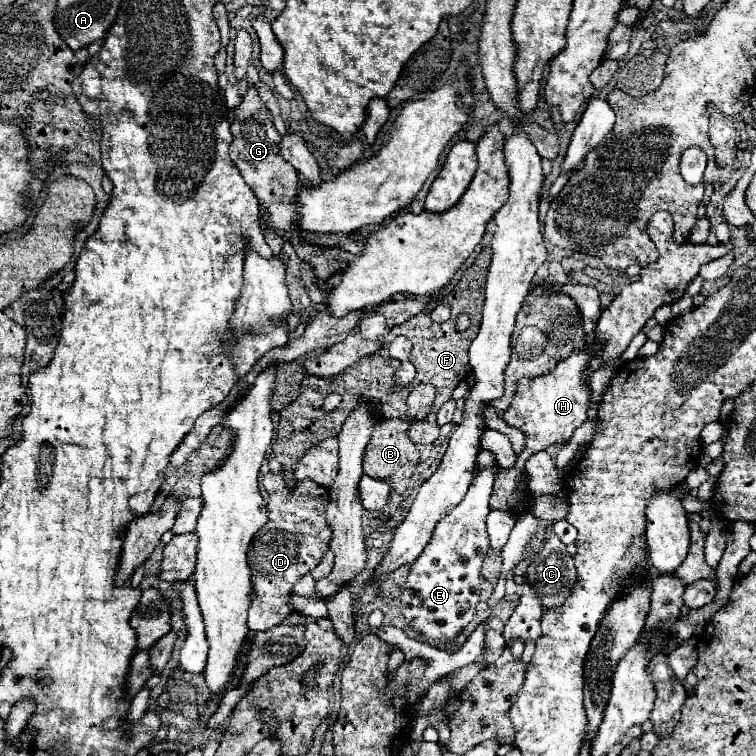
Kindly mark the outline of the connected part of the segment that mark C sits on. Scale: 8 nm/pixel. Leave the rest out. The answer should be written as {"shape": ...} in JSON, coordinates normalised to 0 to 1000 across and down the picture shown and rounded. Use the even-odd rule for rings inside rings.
{"shape":[[[729,697],[721,702],[721,716],[708,731],[694,761],[716,792],[721,808],[742,800],[755,782],[755,774],[761,769],[758,737],[750,731],[747,721],[739,716]]]}

